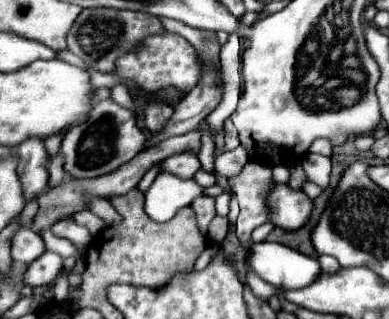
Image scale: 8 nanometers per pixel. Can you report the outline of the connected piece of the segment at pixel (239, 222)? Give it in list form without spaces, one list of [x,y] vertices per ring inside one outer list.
[[[248,162],[242,172],[228,180],[234,196],[240,202],[240,216],[236,220],[236,236],[248,251],[255,228],[268,221],[266,196],[274,184],[272,168],[268,164]]]

